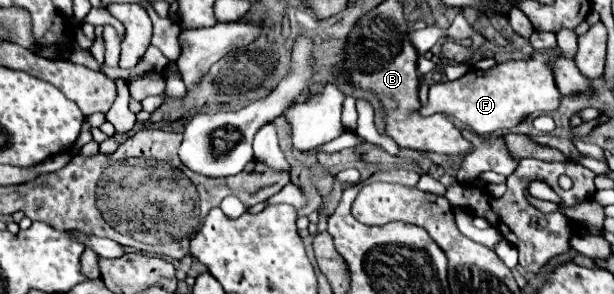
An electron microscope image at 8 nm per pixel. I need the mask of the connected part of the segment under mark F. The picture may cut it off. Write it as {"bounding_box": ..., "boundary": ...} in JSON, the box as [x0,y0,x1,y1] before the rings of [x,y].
{"bounding_box":[420,47,560,137],"boundary":[[[554,47],[554,49],[534,49],[532,55],[528,59],[520,59],[520,61],[514,61],[514,59],[508,59],[504,63],[496,63],[494,67],[486,69],[486,71],[478,71],[478,69],[472,69],[468,71],[464,77],[456,79],[456,81],[446,81],[446,83],[434,83],[430,87],[430,93],[428,93],[428,103],[420,109],[422,115],[434,115],[434,113],[442,113],[442,115],[448,115],[464,125],[468,125],[472,131],[476,131],[480,137],[484,135],[492,135],[494,131],[498,129],[512,129],[516,125],[520,125],[528,115],[532,113],[538,113],[538,111],[554,111],[558,109],[560,105],[560,91],[556,87],[556,81],[554,81],[554,71],[552,71],[552,63],[560,57],[560,49]]]}

